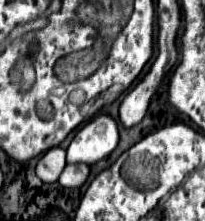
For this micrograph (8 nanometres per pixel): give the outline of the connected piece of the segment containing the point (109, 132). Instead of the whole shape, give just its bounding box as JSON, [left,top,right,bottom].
[67,114,119,164]

